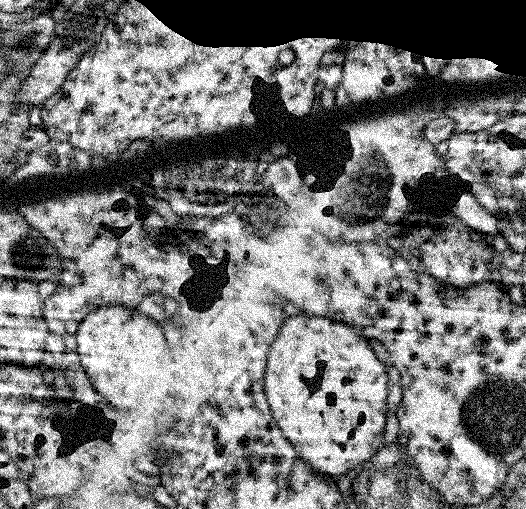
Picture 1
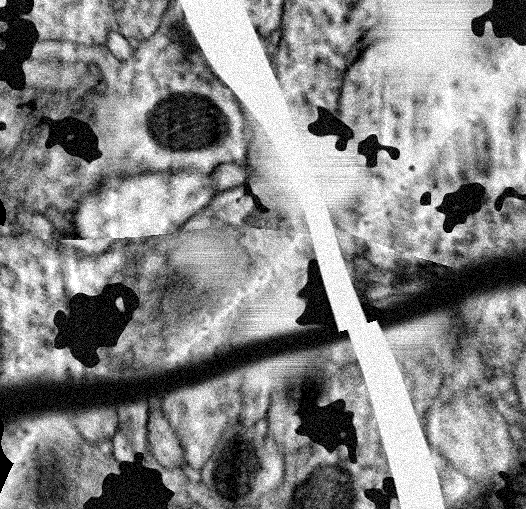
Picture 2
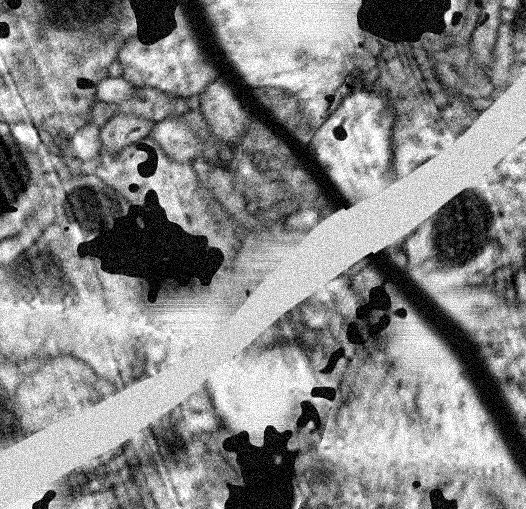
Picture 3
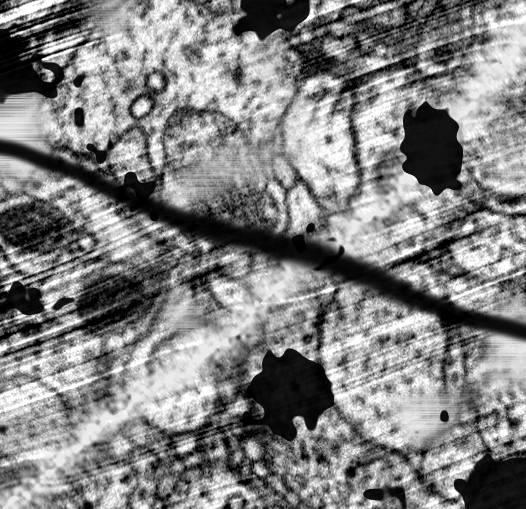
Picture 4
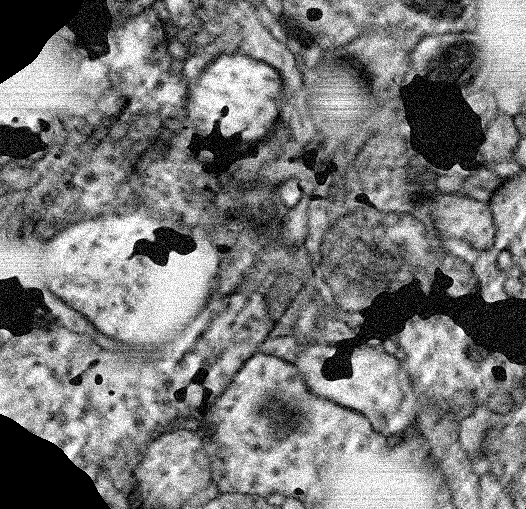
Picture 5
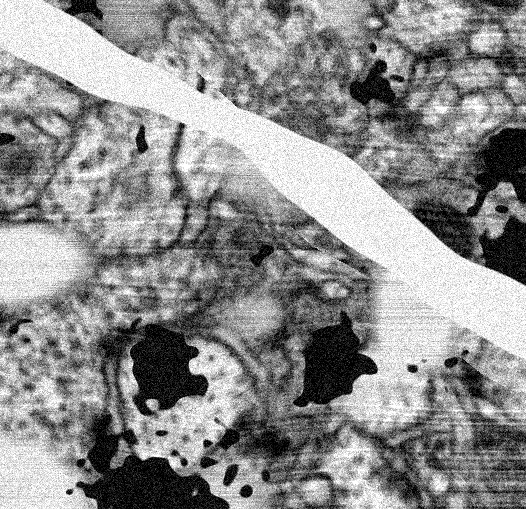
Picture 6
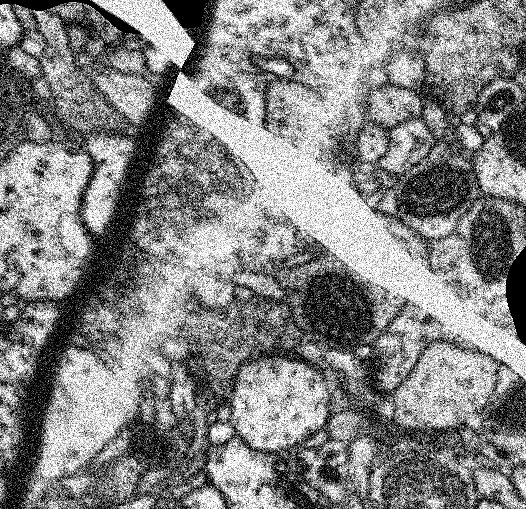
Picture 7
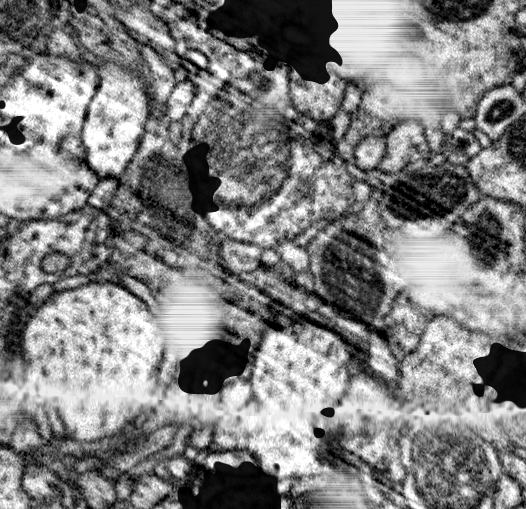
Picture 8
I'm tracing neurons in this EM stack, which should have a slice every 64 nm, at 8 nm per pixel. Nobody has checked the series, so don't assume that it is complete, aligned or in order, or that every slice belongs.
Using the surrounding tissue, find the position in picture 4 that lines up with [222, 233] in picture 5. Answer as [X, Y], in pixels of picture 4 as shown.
[293, 303]

